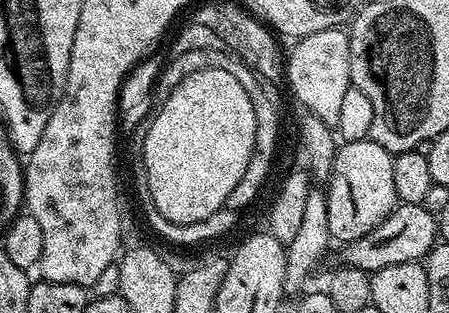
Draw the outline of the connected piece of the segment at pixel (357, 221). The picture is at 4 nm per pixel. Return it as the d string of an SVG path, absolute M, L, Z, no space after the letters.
M371 138L358 139L338 148L329 180L327 208L332 236L350 245L360 235L369 233L397 206L393 189L393 158Z

